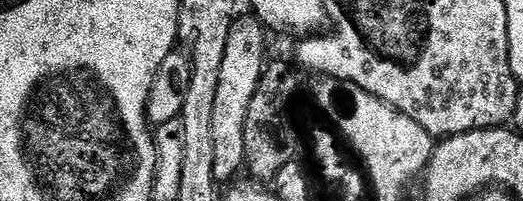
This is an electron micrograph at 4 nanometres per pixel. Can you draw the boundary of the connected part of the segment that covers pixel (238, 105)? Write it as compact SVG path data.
M237 17L232 23L226 40L226 56L222 56L222 72L218 72L218 92L214 95L214 176L220 184L231 183L237 177L235 174L245 169L246 116L266 69L264 57L268 54L269 31L259 18L247 17Z

